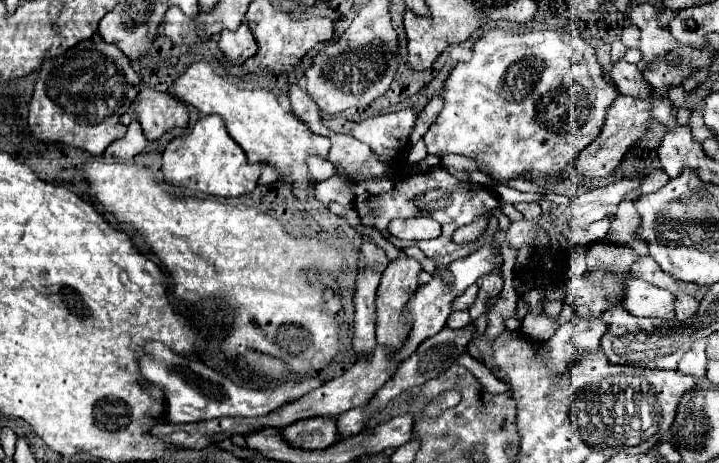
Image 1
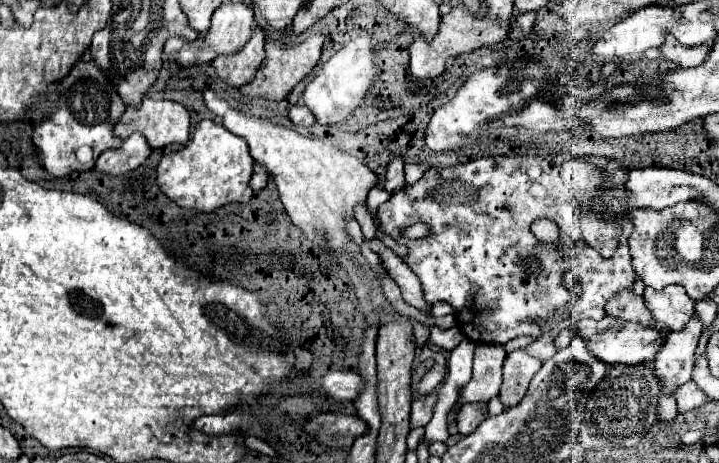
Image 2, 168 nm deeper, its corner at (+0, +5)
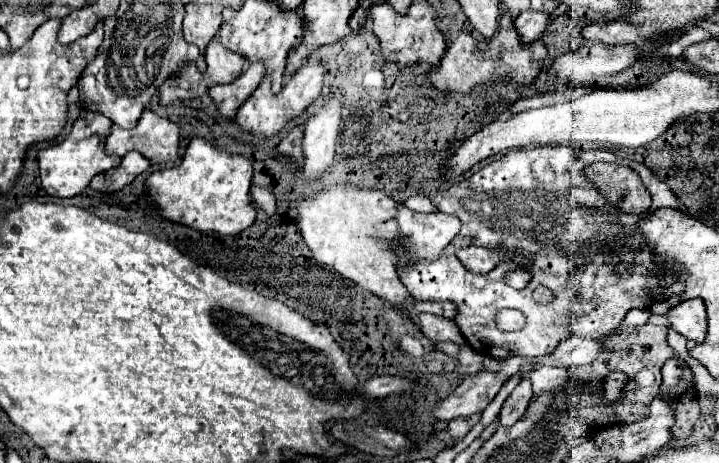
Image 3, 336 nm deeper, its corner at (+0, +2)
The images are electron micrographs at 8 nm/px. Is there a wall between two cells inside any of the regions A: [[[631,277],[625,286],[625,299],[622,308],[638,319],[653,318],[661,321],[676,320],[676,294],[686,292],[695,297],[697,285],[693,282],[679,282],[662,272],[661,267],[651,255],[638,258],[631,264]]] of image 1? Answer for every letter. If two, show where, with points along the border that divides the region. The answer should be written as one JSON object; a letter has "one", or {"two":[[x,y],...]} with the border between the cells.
{"A":{"two":[[633,277],[641,278],[658,287],[664,287],[675,294]]}}

